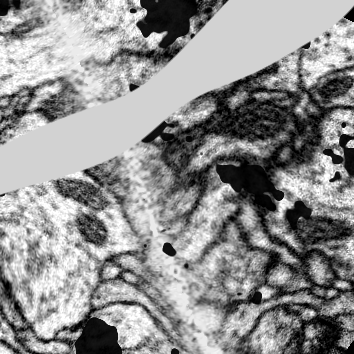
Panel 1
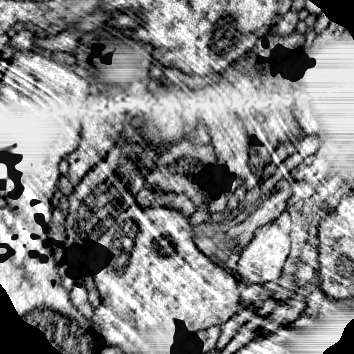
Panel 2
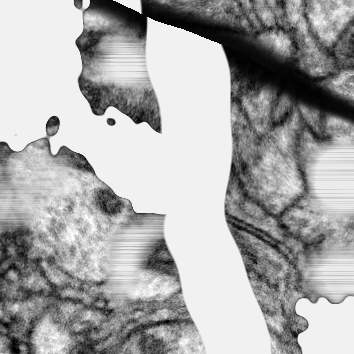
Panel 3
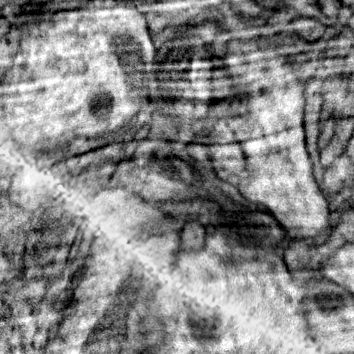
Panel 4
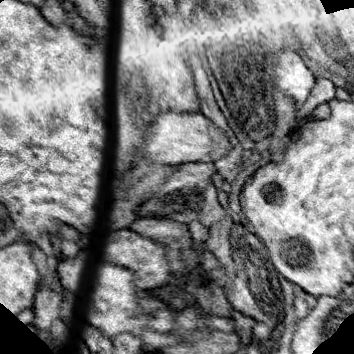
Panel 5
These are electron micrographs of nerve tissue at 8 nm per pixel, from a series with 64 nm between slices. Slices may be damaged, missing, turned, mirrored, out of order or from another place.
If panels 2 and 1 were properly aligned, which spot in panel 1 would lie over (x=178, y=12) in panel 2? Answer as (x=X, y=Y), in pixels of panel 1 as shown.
(x=317, y=178)

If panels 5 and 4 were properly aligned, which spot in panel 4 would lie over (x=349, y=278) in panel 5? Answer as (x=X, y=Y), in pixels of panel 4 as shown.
(x=109, y=0)

